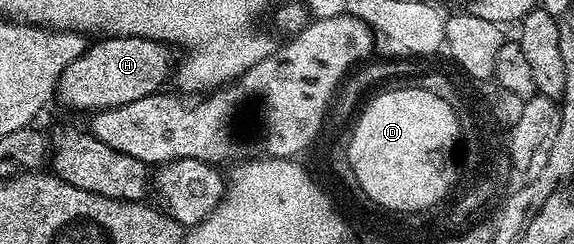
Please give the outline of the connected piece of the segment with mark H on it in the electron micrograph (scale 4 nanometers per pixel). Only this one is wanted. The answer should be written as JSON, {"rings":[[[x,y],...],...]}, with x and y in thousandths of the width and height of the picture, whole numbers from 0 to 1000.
{"rings":[[[225,143],[174,152],[162,176],[167,176],[162,193],[160,180],[148,189],[143,234],[136,234],[136,250],[115,266],[115,283],[105,320],[105,344],[98,357],[96,402],[106,406],[125,455],[166,463],[169,455],[190,455],[200,439],[218,439],[226,430],[226,414],[240,414],[256,389],[274,385],[284,361],[279,352],[301,303],[303,242],[300,258],[300,221],[303,209],[294,180],[272,176],[265,160],[249,160],[246,143],[240,152],[226,152]]]}

